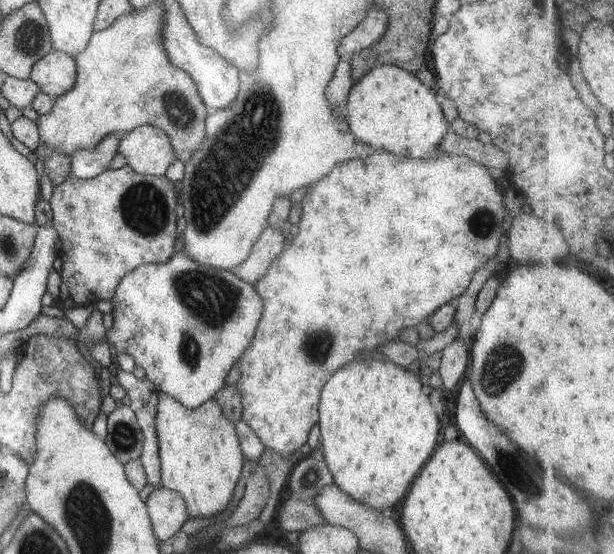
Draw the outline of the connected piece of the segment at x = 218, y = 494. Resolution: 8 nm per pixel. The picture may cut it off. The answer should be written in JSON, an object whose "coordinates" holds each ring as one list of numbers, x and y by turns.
{"coordinates":[[159,393,159,401,155,405,155,433,160,461,161,486,175,491,183,497,187,514,191,517,208,518,213,517,216,513,221,513,231,499,244,459,241,457,235,424,227,421,227,417,223,417,219,403,213,398,209,398,199,407,188,409,172,397]]}

